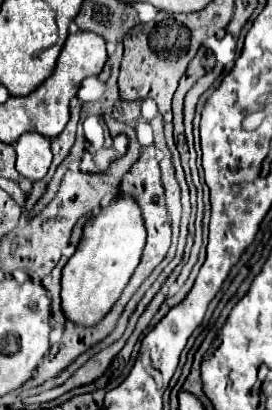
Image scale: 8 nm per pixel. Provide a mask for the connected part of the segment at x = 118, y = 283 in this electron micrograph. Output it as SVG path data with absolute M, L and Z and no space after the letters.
M125 196L111 202L99 216L89 220L83 228L83 238L63 268L61 278L61 310L67 320L89 328L99 324L113 308L129 278L133 276L141 250L145 246L145 224L139 206Z

